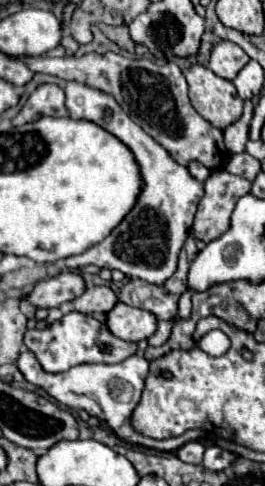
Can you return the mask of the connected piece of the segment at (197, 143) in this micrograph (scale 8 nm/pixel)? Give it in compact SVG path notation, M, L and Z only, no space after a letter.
M114 52L64 58L24 56L20 60L32 72L58 76L62 80L76 80L92 88L98 88L106 94L112 94L116 102L122 106L122 110L182 166L188 166L190 160L198 160L204 166L216 166L214 170L220 170L220 166L224 166L230 158L230 154L226 154L222 132L216 130L192 108L188 100L186 78L174 62L160 66L146 58L132 60Z

